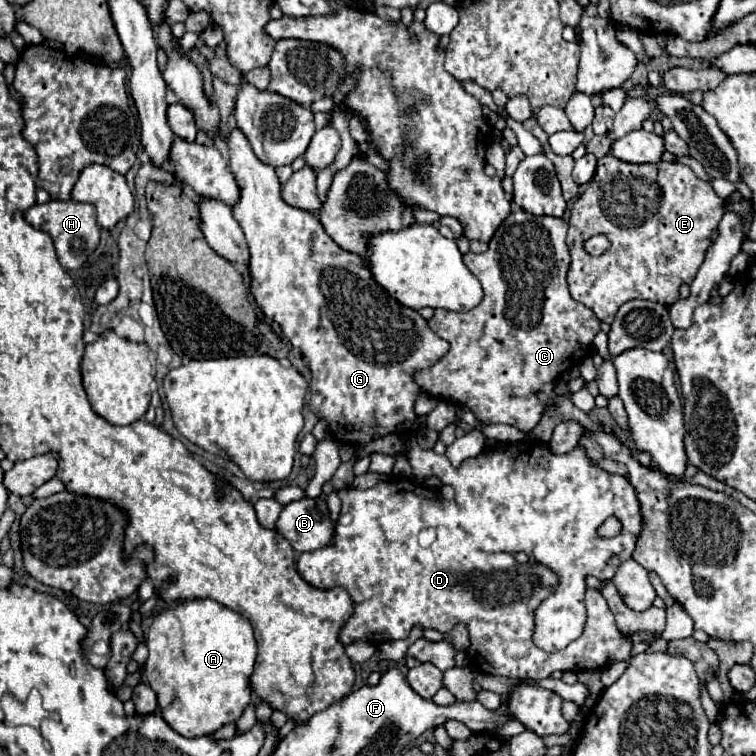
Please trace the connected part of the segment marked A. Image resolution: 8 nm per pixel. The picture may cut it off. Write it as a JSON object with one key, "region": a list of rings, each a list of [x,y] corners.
{"region":[[[204,598],[204,600],[186,600],[178,602],[174,608],[166,608],[160,612],[148,632],[148,662],[146,662],[146,680],[148,686],[158,696],[158,708],[162,718],[174,728],[178,734],[186,738],[210,736],[220,730],[224,724],[236,722],[244,708],[250,704],[250,672],[254,668],[256,658],[256,640],[252,634],[250,622],[230,610],[228,606]]]}

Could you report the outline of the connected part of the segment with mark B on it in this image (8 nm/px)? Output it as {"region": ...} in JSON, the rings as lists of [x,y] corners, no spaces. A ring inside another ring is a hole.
{"region":[[[306,496],[286,504],[276,520],[276,530],[300,554],[328,546],[332,538],[332,522],[326,498]]]}

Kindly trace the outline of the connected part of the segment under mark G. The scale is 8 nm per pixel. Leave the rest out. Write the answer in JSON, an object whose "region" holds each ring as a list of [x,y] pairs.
{"region":[[[236,128],[230,136],[228,136],[228,148],[230,148],[230,170],[236,178],[236,184],[240,188],[240,200],[232,206],[232,214],[234,214],[234,220],[240,224],[244,236],[246,236],[246,244],[248,244],[248,250],[250,250],[250,290],[252,290],[252,296],[256,298],[256,304],[260,306],[260,310],[264,312],[266,318],[274,320],[282,334],[290,340],[290,344],[294,348],[298,348],[302,352],[302,358],[310,362],[310,372],[312,372],[312,380],[310,380],[310,402],[308,402],[308,408],[318,416],[318,420],[322,422],[328,422],[328,428],[330,428],[330,434],[342,442],[342,444],[350,444],[350,446],[362,446],[362,444],[368,444],[372,440],[378,440],[382,436],[388,436],[388,434],[394,434],[398,426],[404,426],[408,422],[414,422],[416,420],[416,414],[414,414],[414,402],[416,398],[424,392],[416,382],[414,382],[414,374],[420,372],[420,370],[426,370],[430,368],[432,364],[436,364],[450,348],[450,344],[442,338],[438,338],[430,326],[428,326],[428,320],[424,320],[416,310],[408,308],[408,306],[402,306],[398,304],[398,300],[394,300],[392,296],[388,296],[388,292],[384,292],[384,288],[380,288],[380,284],[376,284],[376,280],[372,280],[372,272],[368,268],[368,258],[364,256],[358,256],[358,254],[352,254],[352,252],[346,252],[342,250],[334,240],[328,240],[328,234],[324,232],[320,220],[316,218],[314,212],[304,212],[300,208],[292,208],[290,204],[286,204],[282,200],[282,194],[280,194],[280,182],[278,182],[278,176],[274,172],[272,166],[268,164],[262,164],[260,160],[256,160],[256,154],[252,152],[246,136]]]}

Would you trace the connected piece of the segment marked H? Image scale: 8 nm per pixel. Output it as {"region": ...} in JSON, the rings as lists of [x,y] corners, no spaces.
{"region":[[[50,200],[46,204],[34,204],[30,210],[26,210],[24,216],[36,230],[42,230],[52,236],[58,260],[66,270],[78,270],[98,246],[100,228],[96,224],[96,208],[92,208],[92,204],[82,204],[74,200]]]}

